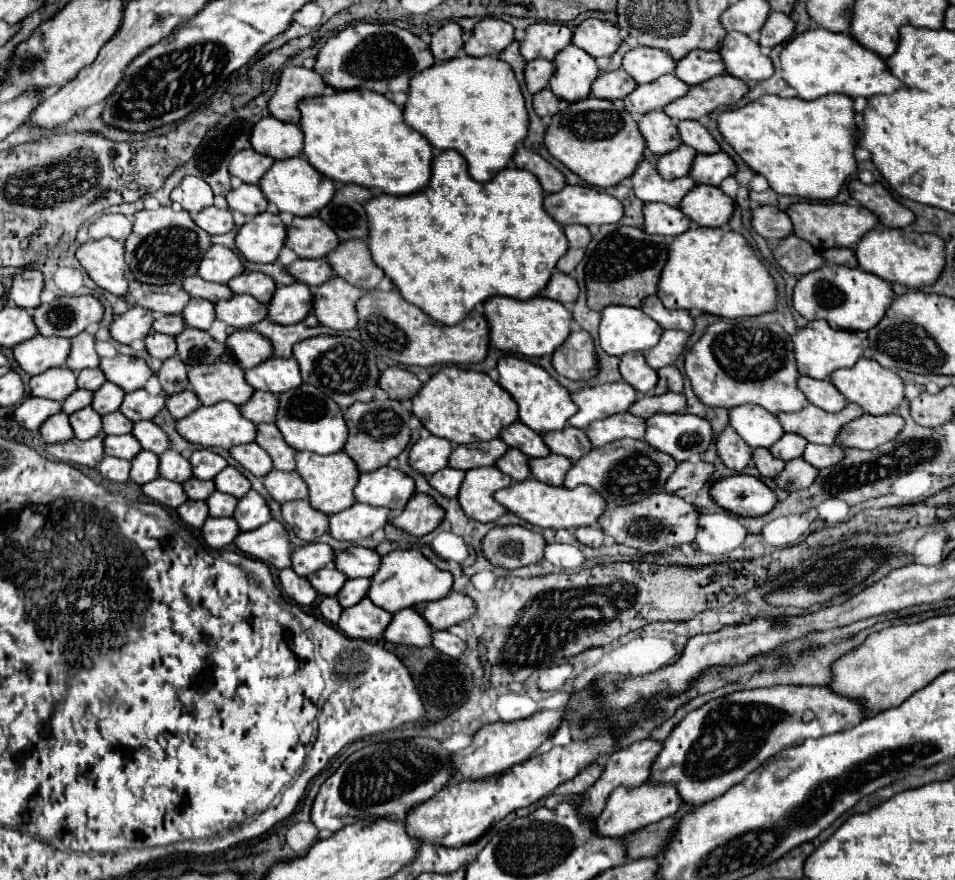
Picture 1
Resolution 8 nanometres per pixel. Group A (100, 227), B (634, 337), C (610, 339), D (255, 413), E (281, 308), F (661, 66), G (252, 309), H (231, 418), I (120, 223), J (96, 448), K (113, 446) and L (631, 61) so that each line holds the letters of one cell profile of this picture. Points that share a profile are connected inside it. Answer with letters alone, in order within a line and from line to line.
A I
B C
D
E
F L
G
H
J
K

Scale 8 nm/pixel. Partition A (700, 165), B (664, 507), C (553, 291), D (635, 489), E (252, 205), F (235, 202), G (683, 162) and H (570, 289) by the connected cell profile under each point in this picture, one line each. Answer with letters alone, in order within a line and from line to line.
A
B
C H
D
E F
G

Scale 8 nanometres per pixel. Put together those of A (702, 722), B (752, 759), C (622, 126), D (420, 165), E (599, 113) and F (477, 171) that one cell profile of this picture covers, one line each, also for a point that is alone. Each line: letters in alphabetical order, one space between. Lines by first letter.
A B
C E
D
F

